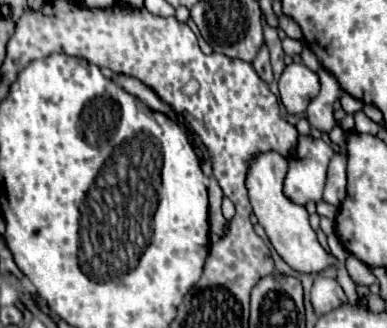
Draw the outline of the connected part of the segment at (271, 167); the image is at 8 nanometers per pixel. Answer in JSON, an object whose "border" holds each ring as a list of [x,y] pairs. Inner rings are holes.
{"border":[[[266,152],[258,156],[248,172],[248,194],[254,208],[254,214],[258,216],[260,226],[266,230],[266,236],[270,238],[270,244],[280,254],[280,258],[298,274],[322,274],[326,270],[338,268],[338,258],[322,248],[318,242],[316,232],[310,226],[308,210],[302,204],[292,202],[284,194],[284,178],[288,172],[288,160],[282,158],[278,152]]]}

